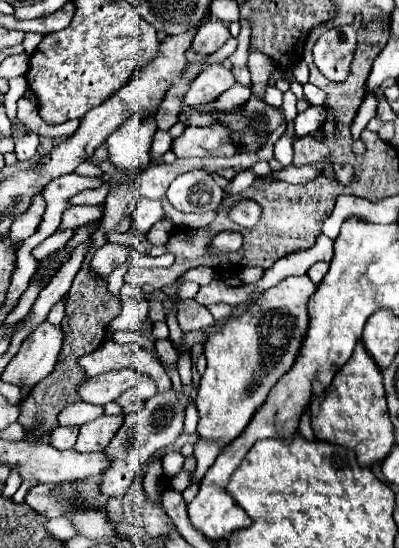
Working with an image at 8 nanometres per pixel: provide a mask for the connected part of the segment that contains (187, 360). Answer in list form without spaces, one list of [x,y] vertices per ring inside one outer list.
[[[190,353],[180,355],[178,372],[184,386],[190,386],[192,384],[192,358]]]

